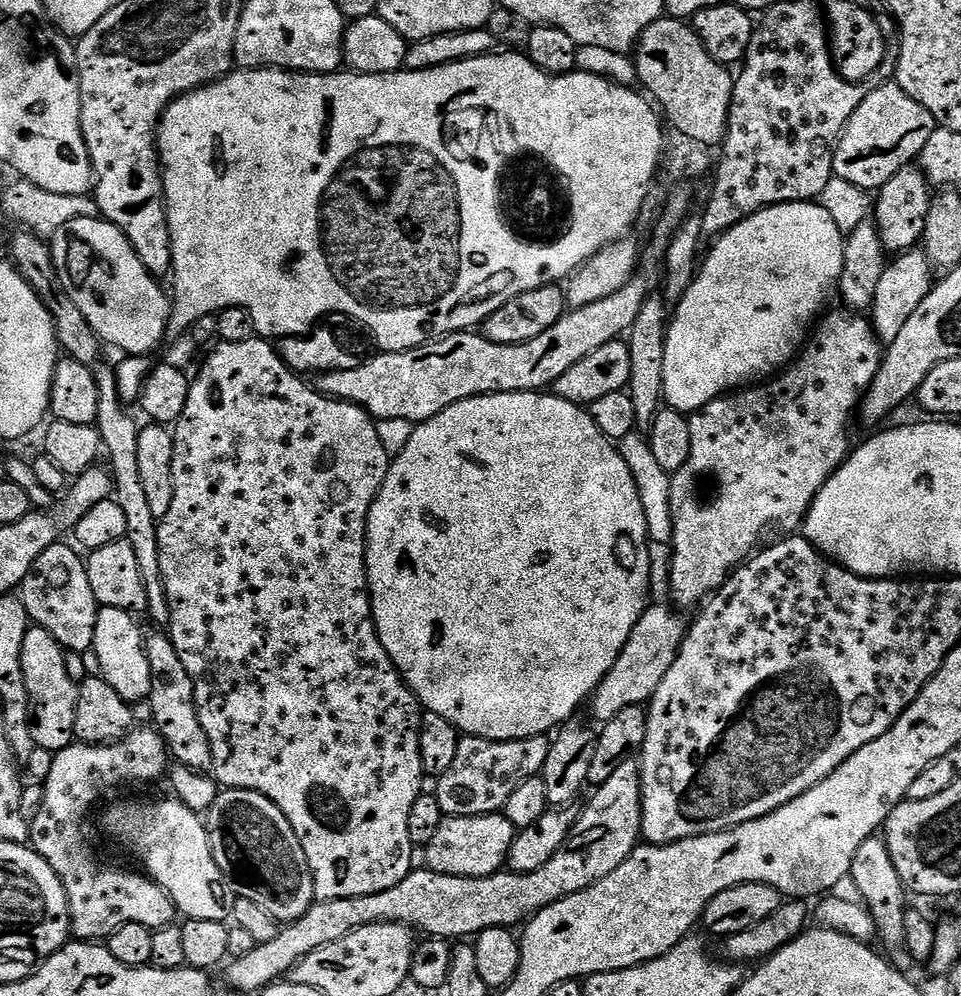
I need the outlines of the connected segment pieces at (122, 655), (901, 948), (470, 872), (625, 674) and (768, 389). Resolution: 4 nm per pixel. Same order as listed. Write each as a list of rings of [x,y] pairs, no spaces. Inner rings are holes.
[[[114,607],[100,608],[96,613],[93,655],[98,660],[101,679],[117,690],[119,696],[131,704],[145,701],[152,690],[148,655],[144,648],[144,632],[131,613]]]
[[[879,835],[871,836],[862,846],[858,846],[858,854],[854,854],[850,884],[856,887],[855,895],[859,897],[868,913],[874,918],[879,943],[884,943],[892,951],[890,963],[899,972],[911,973],[914,961],[905,948],[906,931],[903,925],[906,914],[910,909],[906,889],[902,878],[898,878],[898,870],[894,870],[894,861],[890,858],[890,850]],[[905,896],[905,897],[904,897]]]
[[[502,814],[486,816],[449,815],[438,826],[438,834],[430,838],[423,849],[424,860],[429,872],[450,874],[462,878],[486,878],[501,871],[507,865],[508,855],[516,840],[518,829]]]
[[[654,604],[645,607],[614,666],[604,675],[604,681],[597,686],[591,697],[590,705],[592,704],[592,712],[597,716],[597,721],[614,718],[618,710],[626,710],[630,706],[647,705],[658,686],[662,686],[662,678],[666,678],[670,666],[674,666],[674,658],[678,658],[678,650],[684,635],[688,633],[689,625],[686,620],[684,624],[679,611],[671,612],[664,604]]]
[[[829,311],[819,321],[820,329],[818,324],[790,367],[771,382],[721,396],[691,413],[690,458],[686,458],[682,470],[671,473],[670,490],[672,596],[681,609],[695,609],[715,594],[757,551],[760,535],[771,524],[799,529],[824,483],[848,459],[848,423],[852,416],[854,420],[865,392],[880,370],[882,345],[867,315],[839,311]]]

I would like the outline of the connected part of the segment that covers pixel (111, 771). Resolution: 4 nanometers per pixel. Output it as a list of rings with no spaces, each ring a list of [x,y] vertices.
[[[151,727],[140,728],[128,733],[115,744],[82,744],[73,742],[69,748],[51,757],[48,777],[44,780],[44,797],[40,809],[30,820],[30,844],[41,858],[58,874],[68,899],[68,919],[70,932],[80,942],[104,942],[122,926],[137,924],[150,929],[166,928],[177,919],[176,903],[158,886],[151,876],[143,871],[131,872],[116,864],[107,864],[96,853],[96,840],[92,837],[92,811],[103,800],[108,800],[119,788],[132,788],[135,784],[152,784],[155,780],[165,779],[170,768],[170,753],[159,732]]]

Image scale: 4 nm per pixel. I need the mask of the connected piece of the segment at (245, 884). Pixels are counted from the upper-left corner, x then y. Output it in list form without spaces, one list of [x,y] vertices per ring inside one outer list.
[[[245,788],[221,791],[206,813],[206,827],[208,841],[212,843],[212,857],[218,862],[222,874],[226,874],[237,897],[250,898],[250,902],[262,906],[266,914],[270,914],[284,926],[301,920],[312,905],[317,903],[310,862],[306,862],[306,850],[302,850],[302,842],[298,842],[298,834],[294,834],[286,814],[282,814],[282,810],[278,810],[278,806],[270,802],[270,798]]]

